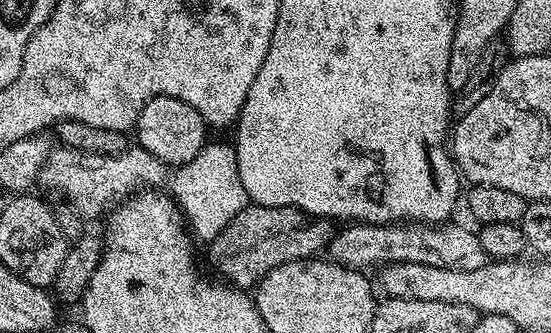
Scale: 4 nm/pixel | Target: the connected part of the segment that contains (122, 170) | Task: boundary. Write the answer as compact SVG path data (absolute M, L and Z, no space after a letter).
M57 147L41 166L40 184L45 184L53 193L62 193L64 200L83 219L108 214L110 210L128 201L134 193L153 191L167 181L167 166L151 151L140 147L128 147L117 154L88 153Z

